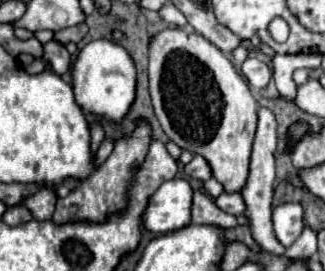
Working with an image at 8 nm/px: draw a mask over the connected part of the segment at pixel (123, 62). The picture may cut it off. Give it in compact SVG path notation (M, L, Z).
M113 40L89 42L83 50L79 50L71 74L75 100L83 112L91 112L97 118L107 118L119 124L135 98L135 66L125 48Z

